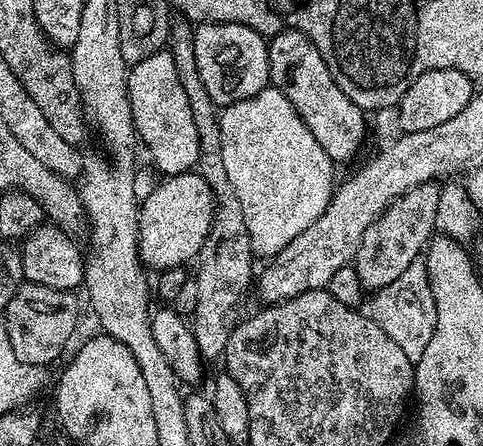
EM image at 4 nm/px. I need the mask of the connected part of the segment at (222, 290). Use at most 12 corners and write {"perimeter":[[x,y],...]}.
{"perimeter":[[194,28],[167,44],[197,130],[215,210],[195,260],[191,316],[202,360],[220,360],[255,279],[243,204],[223,166],[219,108]]}

